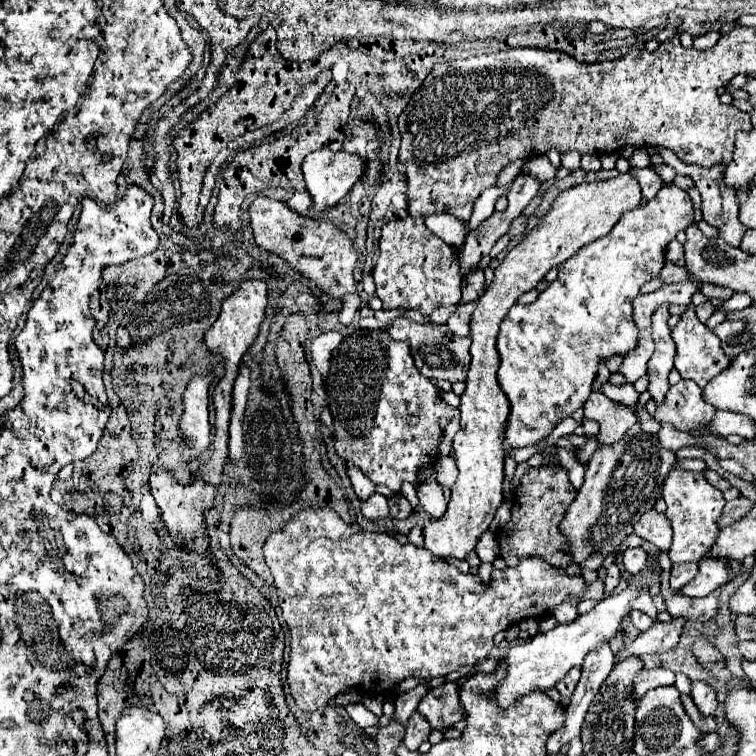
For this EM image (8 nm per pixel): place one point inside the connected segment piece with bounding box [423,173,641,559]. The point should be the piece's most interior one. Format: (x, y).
(580, 215)

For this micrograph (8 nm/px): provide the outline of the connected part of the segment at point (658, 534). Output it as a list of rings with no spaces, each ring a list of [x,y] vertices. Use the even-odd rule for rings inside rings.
[[[655,509],[647,511],[639,523],[635,525],[635,533],[643,539],[647,539],[649,543],[653,543],[655,547],[659,547],[661,551],[667,551],[671,547],[671,527],[669,527],[669,519],[665,517],[665,513],[659,513]]]

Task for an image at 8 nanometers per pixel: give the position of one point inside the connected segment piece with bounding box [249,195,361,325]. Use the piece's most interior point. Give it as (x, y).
(317, 249)

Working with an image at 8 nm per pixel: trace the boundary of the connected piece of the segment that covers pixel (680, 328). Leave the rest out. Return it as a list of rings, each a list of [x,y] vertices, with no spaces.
[[[689,305],[689,309],[681,315],[681,321],[677,323],[677,327],[671,331],[671,337],[675,341],[675,369],[679,371],[679,375],[683,379],[691,379],[695,383],[699,383],[699,387],[705,387],[715,375],[719,375],[721,371],[725,371],[729,367],[729,363],[733,361],[731,357],[727,357],[721,351],[721,339],[697,319],[695,315],[695,307]]]

